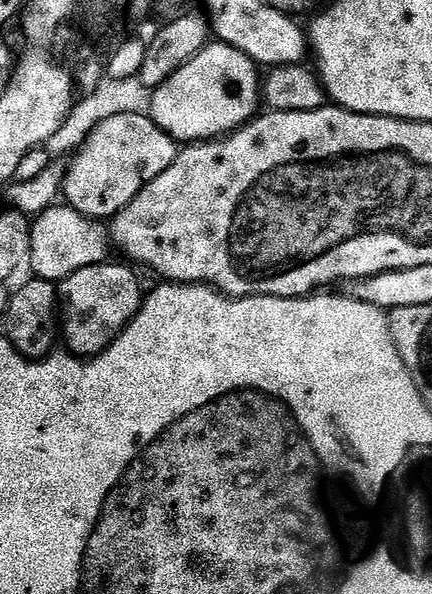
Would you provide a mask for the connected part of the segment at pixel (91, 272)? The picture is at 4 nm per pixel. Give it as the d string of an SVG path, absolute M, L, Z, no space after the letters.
M125 263L97 264L76 270L57 285L60 301L60 332L65 347L79 358L99 356L130 323L142 308L144 291L134 277L135 269Z

